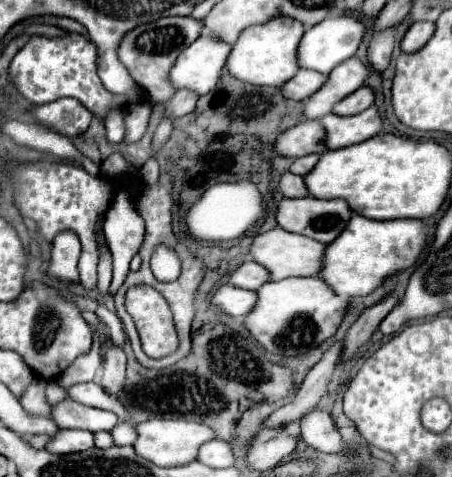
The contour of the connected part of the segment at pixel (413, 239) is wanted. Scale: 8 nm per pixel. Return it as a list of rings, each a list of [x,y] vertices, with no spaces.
[[[354,213],[344,231],[326,245],[318,277],[326,281],[326,285],[334,289],[336,295],[368,295],[378,285],[382,285],[388,275],[414,265],[424,239],[426,233],[422,221],[374,221]]]

